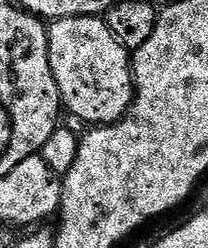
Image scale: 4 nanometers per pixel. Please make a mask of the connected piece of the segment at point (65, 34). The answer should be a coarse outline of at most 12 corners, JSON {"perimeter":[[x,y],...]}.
{"perimeter":[[102,17],[50,23],[62,105],[92,127],[127,115],[132,55]]}

